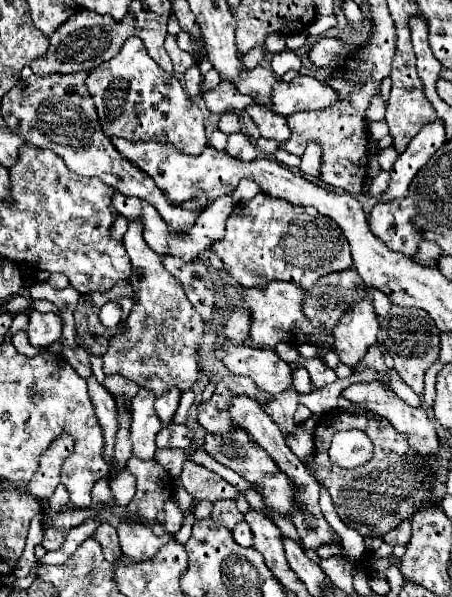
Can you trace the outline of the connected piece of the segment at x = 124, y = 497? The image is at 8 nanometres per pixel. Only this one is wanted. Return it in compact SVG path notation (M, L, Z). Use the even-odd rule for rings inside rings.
M125 472L121 474L121 478L113 484L111 480L111 492L120 506L127 506L136 492L136 479L133 474Z

